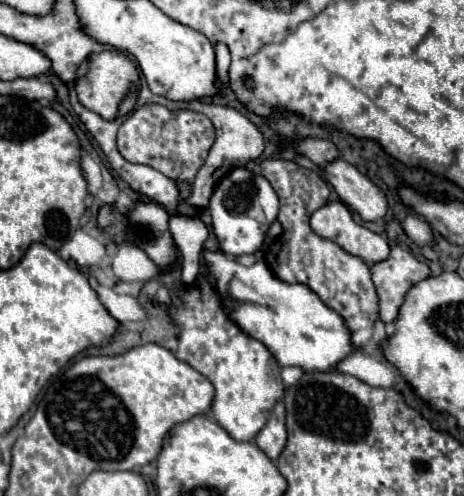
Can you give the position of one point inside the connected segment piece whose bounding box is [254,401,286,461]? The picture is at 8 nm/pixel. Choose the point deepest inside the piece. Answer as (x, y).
(271, 438)

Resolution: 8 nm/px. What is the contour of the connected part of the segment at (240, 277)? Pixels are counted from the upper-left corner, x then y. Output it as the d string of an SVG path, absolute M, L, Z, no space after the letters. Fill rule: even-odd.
M204 251L204 261L208 273L216 279L228 315L240 329L262 341L282 367L294 365L302 371L334 371L340 361L356 351L342 315L326 307L308 285L280 281L264 261L246 267L220 251Z

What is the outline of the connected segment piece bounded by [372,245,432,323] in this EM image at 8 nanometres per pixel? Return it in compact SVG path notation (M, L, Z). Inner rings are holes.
M400 245L392 247L392 253L386 261L372 265L372 281L380 297L380 319L384 323L396 321L408 289L414 283L430 277L430 273L432 271L424 261L418 261Z

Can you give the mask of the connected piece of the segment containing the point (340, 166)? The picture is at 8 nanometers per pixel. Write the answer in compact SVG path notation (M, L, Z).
M338 159L322 169L324 179L336 189L344 205L354 209L364 221L372 223L386 217L388 199L380 187L362 175L354 165Z

